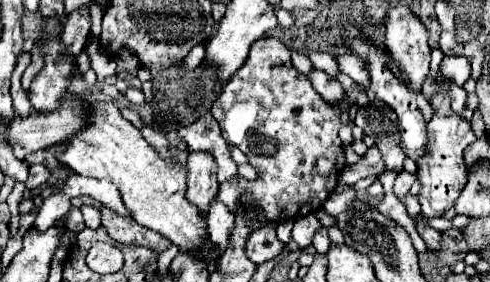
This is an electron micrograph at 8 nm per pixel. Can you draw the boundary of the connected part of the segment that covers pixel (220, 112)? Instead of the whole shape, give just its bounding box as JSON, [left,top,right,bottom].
[211,39,349,229]

